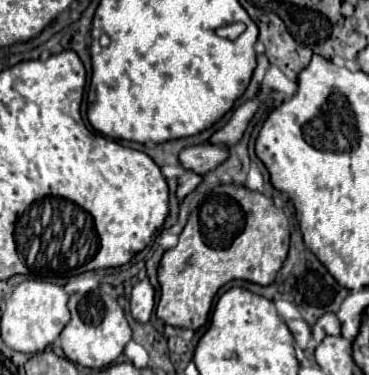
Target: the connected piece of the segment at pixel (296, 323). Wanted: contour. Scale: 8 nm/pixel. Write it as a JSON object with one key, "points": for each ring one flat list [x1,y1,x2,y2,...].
{"points":[[290,319,290,321,286,321,286,325,288,325,288,329,292,331,298,347,300,347,300,349,306,349,306,345,310,343,310,337,312,337,308,323,306,323,304,319]]}

